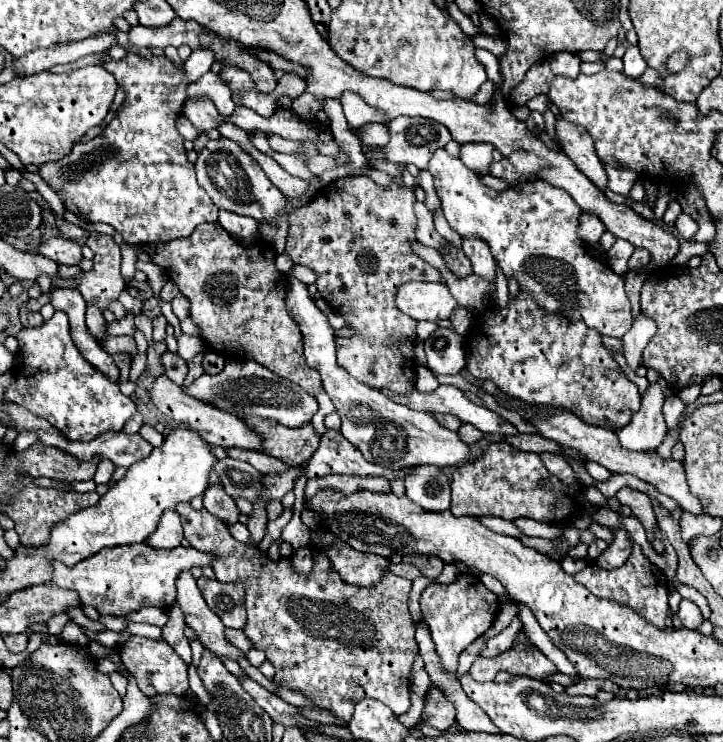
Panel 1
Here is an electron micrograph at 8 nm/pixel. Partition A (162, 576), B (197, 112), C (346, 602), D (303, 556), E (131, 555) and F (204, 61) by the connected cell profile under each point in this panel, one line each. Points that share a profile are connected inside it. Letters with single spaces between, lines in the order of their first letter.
A E
B
C
D
F

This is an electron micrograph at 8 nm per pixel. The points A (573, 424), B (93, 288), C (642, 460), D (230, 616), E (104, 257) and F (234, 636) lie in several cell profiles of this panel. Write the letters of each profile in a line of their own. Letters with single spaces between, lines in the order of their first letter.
A C
B E
D
F

